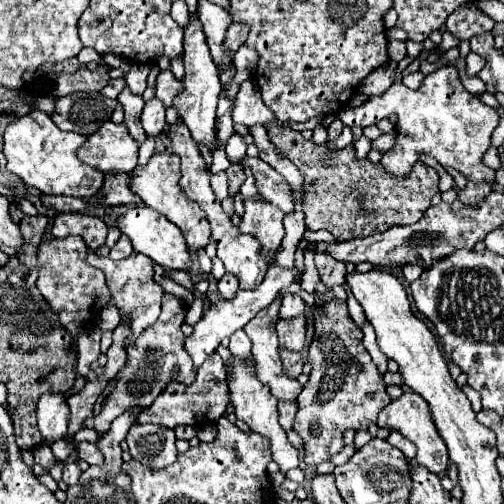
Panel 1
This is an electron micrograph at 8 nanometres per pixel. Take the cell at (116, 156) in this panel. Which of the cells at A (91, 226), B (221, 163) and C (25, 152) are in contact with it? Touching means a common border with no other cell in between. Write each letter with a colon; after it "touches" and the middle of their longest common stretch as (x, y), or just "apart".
A: apart
B: apart
C: touches (86, 163)

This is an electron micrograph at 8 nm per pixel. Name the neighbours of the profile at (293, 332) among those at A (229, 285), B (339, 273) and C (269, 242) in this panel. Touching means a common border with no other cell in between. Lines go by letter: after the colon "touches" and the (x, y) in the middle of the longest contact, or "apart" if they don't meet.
A: apart
B: apart
C: apart

